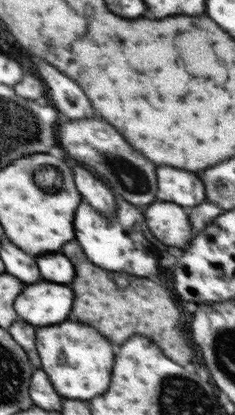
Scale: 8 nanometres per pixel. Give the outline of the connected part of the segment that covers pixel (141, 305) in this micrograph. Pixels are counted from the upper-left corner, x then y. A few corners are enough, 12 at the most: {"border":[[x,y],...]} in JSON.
{"border":[[78,241],[76,313],[114,343],[152,337],[178,365],[200,357],[164,281],[104,271]]}

